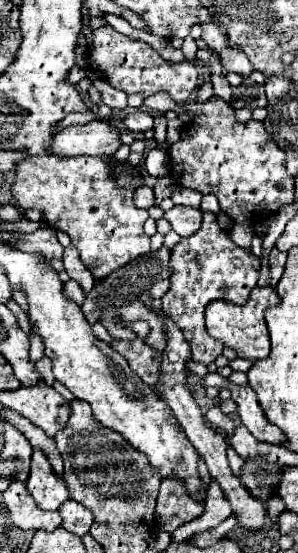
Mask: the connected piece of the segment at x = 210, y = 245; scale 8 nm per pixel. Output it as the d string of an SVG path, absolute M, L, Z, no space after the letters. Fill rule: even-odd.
M205 212L201 230L193 236L181 238L173 246L171 254L173 276L169 292L161 298L163 314L167 314L183 332L187 344L191 346L193 360L209 366L221 354L223 344L207 334L205 327L205 306L213 300L227 300L231 304L245 304L249 292L259 280L259 258L243 248L239 248L225 230L219 228L215 214Z

